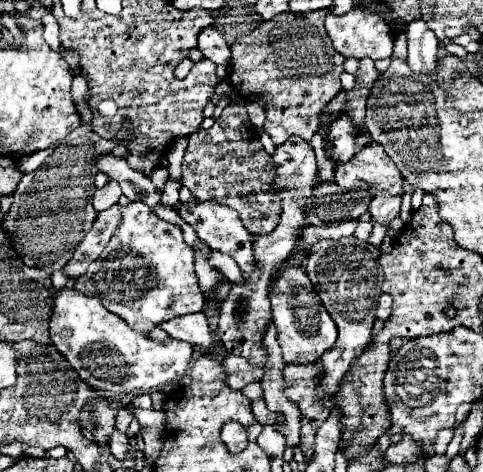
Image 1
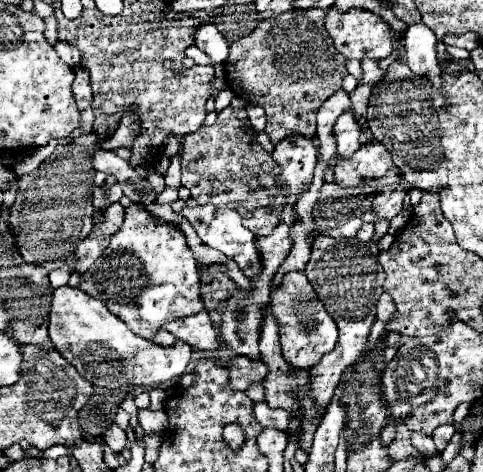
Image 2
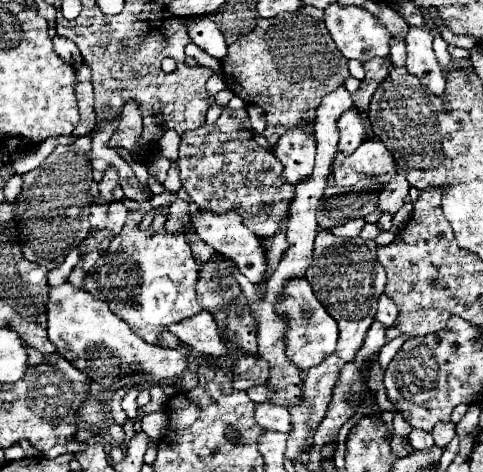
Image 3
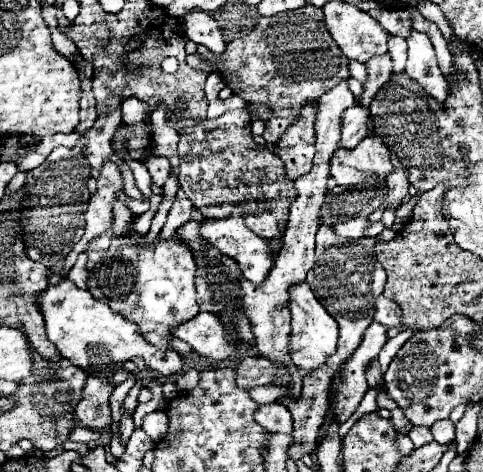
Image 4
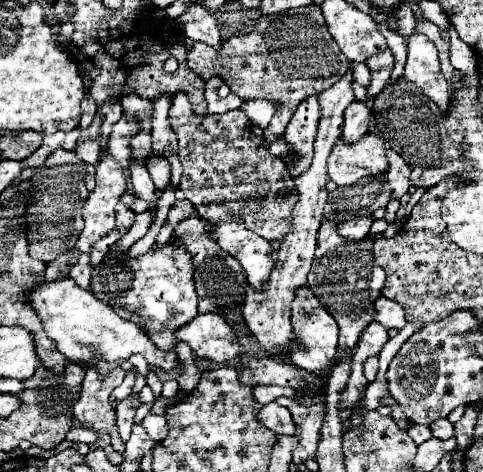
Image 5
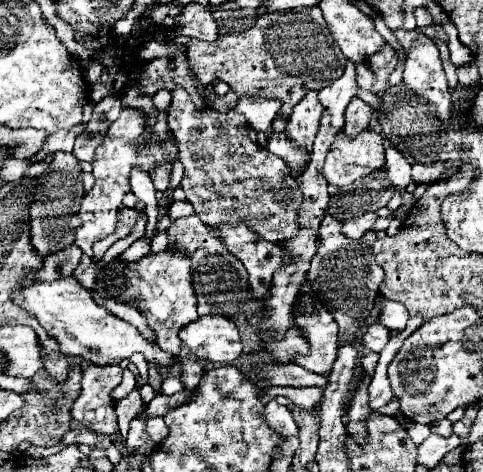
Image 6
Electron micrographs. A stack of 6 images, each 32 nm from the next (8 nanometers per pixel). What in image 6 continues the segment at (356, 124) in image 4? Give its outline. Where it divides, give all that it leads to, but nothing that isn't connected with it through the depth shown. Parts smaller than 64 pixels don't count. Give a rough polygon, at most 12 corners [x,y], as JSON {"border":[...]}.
{"border":[[354,96],[346,108],[346,134],[370,124],[374,110]]}

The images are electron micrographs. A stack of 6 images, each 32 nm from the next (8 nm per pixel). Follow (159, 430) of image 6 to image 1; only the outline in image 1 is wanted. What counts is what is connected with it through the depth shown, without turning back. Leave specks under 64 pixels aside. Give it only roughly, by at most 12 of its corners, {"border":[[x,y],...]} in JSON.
{"border":[[136,408],[141,427],[164,430],[164,412]]}

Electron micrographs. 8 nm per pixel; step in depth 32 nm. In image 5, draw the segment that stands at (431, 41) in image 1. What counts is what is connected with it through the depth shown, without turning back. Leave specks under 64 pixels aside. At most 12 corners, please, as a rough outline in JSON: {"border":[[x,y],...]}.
{"border":[[412,34],[404,80],[450,108],[450,88],[438,50],[424,34]]}

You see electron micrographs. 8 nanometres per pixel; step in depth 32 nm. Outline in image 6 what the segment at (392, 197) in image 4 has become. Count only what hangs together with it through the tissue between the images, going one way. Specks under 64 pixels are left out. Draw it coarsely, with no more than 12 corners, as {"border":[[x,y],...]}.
{"border":[[386,148],[386,170],[392,186],[410,184],[410,164],[398,148]]}

